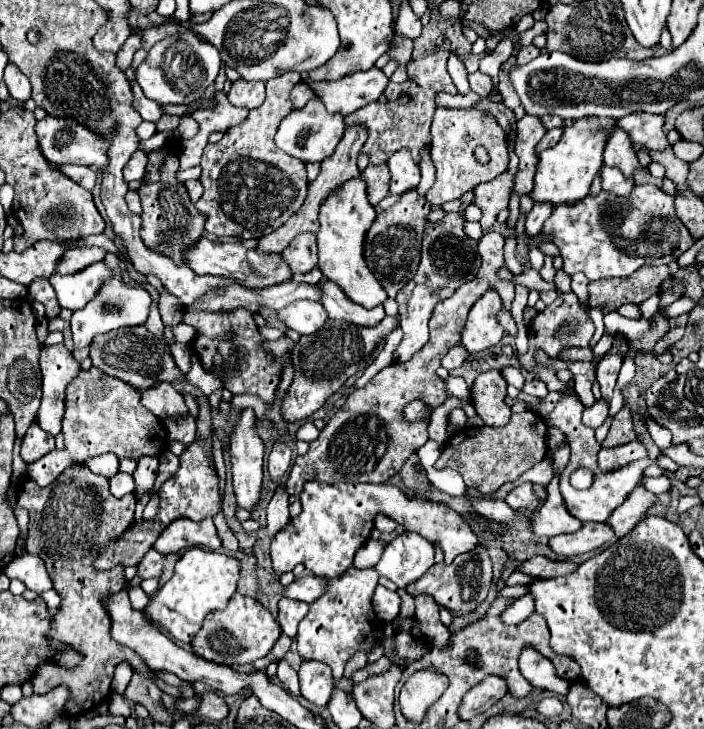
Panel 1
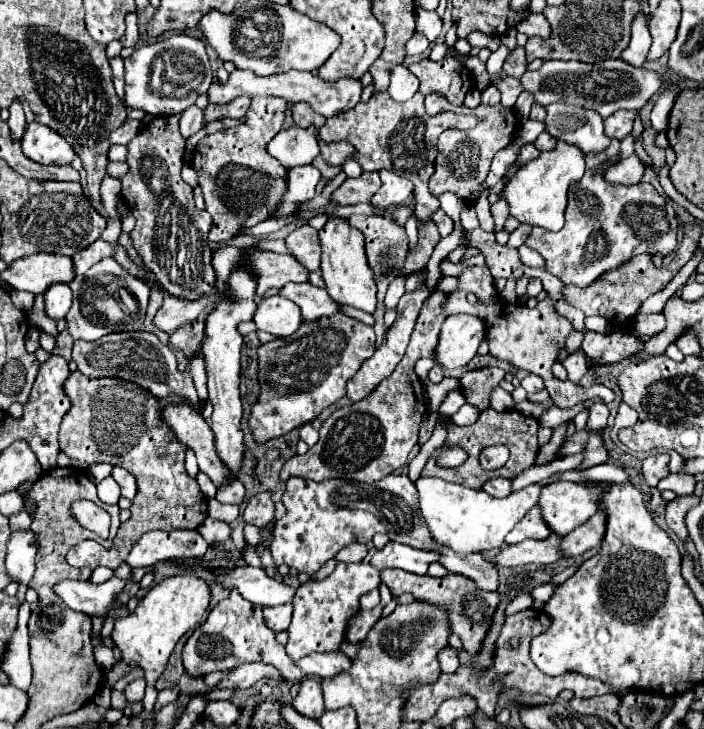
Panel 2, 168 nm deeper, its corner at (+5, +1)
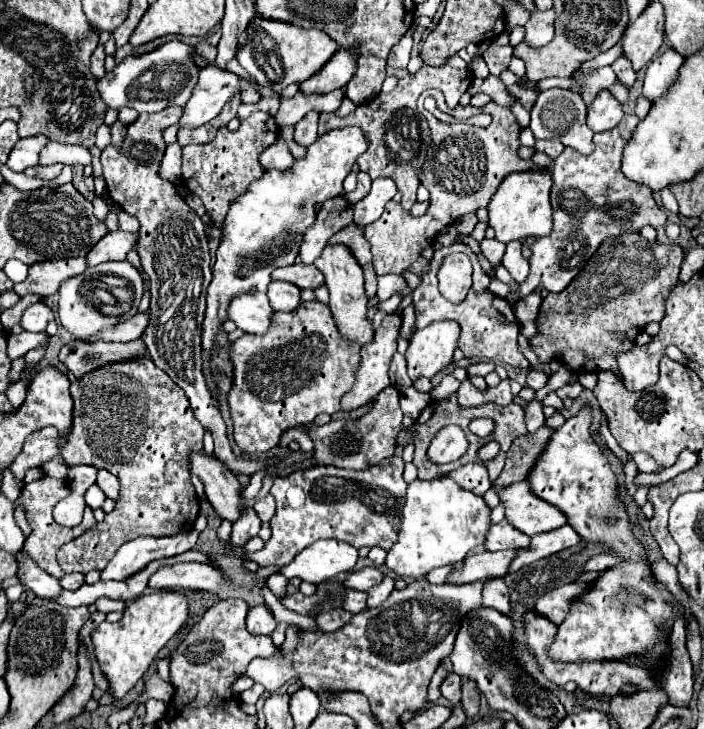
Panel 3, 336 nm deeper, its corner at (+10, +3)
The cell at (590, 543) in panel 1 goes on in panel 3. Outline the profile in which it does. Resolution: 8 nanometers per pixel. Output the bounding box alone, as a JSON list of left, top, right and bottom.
[446,549,520,583]

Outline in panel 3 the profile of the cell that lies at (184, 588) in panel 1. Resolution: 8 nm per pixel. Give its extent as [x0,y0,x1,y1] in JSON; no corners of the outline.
[92,589,190,699]

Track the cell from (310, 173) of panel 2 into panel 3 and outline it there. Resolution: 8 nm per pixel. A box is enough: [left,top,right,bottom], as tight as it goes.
[202,129,366,399]

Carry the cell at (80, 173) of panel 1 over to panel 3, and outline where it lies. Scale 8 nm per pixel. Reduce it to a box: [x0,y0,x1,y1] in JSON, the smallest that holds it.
[22,163,62,181]

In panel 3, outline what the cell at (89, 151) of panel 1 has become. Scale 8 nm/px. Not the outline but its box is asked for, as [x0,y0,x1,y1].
[8,135,48,171]

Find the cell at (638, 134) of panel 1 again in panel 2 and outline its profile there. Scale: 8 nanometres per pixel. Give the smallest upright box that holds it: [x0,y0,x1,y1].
[603,111,635,139]

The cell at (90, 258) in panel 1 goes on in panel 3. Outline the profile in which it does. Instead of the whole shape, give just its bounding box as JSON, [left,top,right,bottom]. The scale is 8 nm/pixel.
[86,231,138,267]

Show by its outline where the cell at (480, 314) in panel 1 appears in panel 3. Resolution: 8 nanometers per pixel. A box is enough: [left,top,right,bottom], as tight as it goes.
[406,321,460,381]

